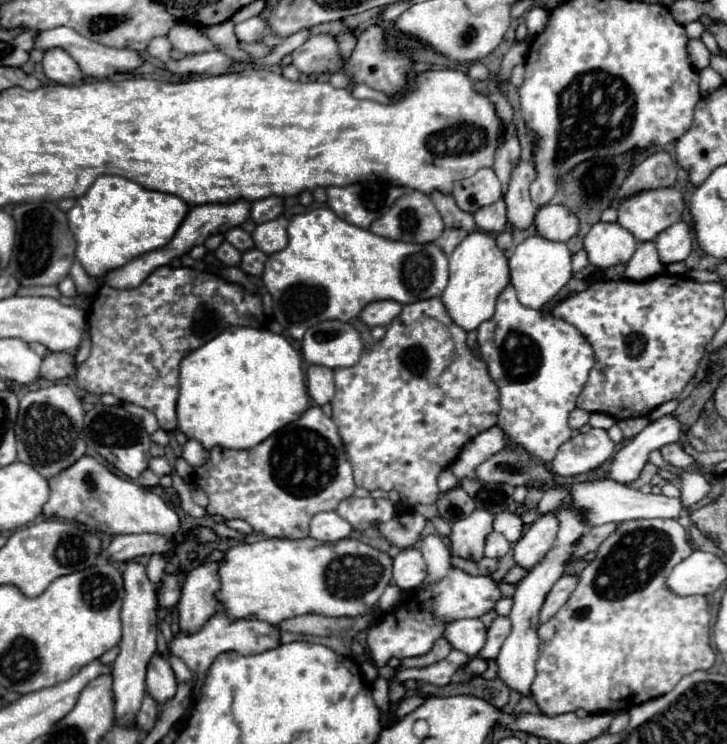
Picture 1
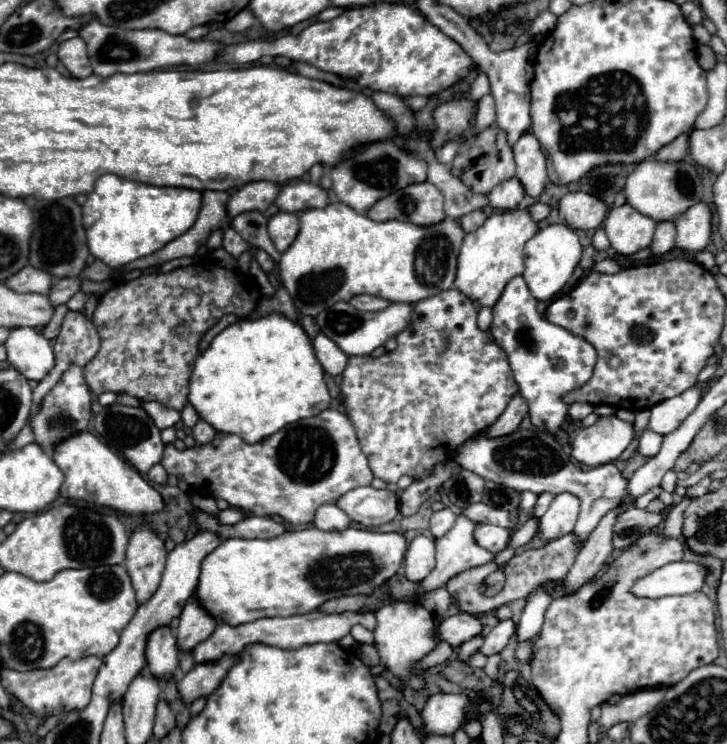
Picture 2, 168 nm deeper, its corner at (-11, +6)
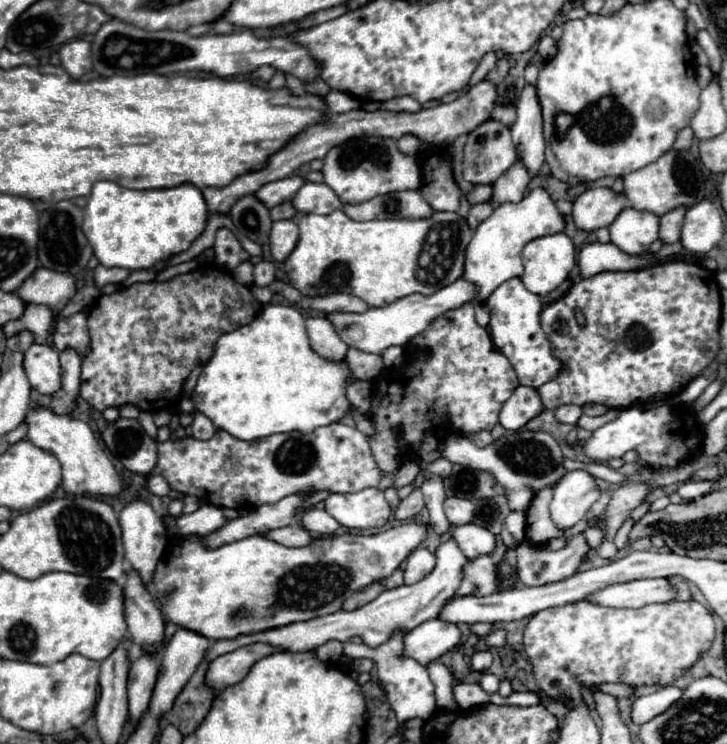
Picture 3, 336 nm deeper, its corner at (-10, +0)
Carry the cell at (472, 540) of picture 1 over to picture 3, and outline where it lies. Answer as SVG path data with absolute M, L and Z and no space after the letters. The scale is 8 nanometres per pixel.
M447 540L443 542L437 552L437 564L433 568L433 572L429 576L425 576L423 580L419 580L413 586L397 586L391 590L383 590L383 594L379 594L375 600L371 600L369 604L357 608L357 610L339 610L335 614L327 614L327 616L319 616L319 618L311 618L305 622L295 622L295 624L287 624L283 628L273 628L273 630L265 630L259 634L251 634L251 636L239 636L235 640L219 640L213 644L213 648L207 652L207 660L215 660L221 654L227 654L235 648L241 648L245 644L255 644L255 642L265 642L271 646L281 646L289 652L309 652L315 650L317 646L329 642L329 640L339 640L339 642L347 642L353 636L359 636L363 640L363 644L367 644L369 648L377 648L383 642L387 642L391 638L391 634L395 630L403 630L409 632L415 626L423 624L425 620L437 618L443 604L455 596L461 580L463 580L463 566L469 562L463 552L459 550L459 546L455 544L455 540Z

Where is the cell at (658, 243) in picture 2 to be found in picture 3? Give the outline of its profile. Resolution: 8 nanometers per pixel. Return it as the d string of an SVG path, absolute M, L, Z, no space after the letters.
M679 206L679 210L669 210L667 214L663 214L659 238L661 238L665 244L671 244L671 242L677 242L677 240L679 240L685 212L687 212L687 208L685 208L685 206Z

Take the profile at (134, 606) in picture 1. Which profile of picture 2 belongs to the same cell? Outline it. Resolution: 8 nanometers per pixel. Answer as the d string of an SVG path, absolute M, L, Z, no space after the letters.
M148 526L136 528L126 550L126 568L136 590L136 600L140 604L144 604L144 600L150 600L150 596L160 586L164 564L164 542Z

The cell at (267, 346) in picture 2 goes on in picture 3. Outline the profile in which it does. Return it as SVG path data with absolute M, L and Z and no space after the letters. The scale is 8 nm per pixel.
M267 304L261 312L263 314L259 314L253 322L219 336L213 358L203 366L203 372L193 390L193 404L197 412L211 418L217 428L239 440L257 440L277 432L295 430L309 434L319 426L339 422L351 410L351 402L347 400L347 386L355 382L347 360L331 362L315 354L307 340L305 320L293 306Z

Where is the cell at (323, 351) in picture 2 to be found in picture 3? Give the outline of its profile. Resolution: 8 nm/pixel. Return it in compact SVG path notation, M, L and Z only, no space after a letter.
M309 316L305 320L307 326L307 334L309 334L309 342L311 348L327 358L327 360L343 360L347 354L347 344L339 338L339 334L335 334L335 326L331 326L331 322L327 322L327 318L313 318Z

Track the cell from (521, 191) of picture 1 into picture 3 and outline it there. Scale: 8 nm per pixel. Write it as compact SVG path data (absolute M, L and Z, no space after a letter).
M525 86L517 102L517 120L511 128L517 156L531 174L537 174L545 162L545 140L541 106L535 94L535 86Z

